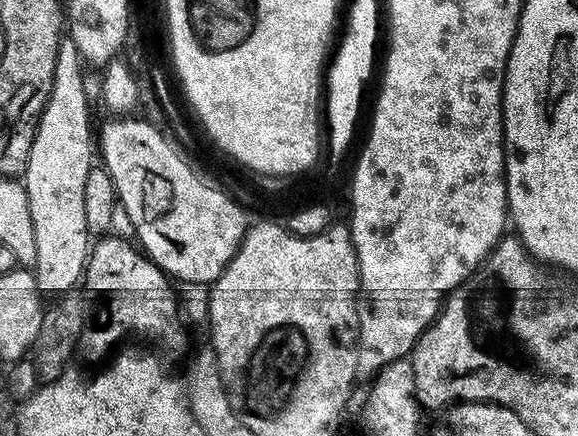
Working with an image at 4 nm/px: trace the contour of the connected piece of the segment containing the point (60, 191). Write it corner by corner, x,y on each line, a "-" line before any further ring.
63,38
59,41
59,53
57,54
57,66
53,76
53,86
51,87
51,97
47,99
47,104
43,108
43,113
39,119
39,125
33,138
33,146
29,150
27,159
27,169
23,171
21,183
27,192
27,201
29,202
29,218
33,218
33,235
37,242
37,258
33,265
33,275
35,284
39,287
40,293
44,297
53,296
52,298
62,298
72,291
74,284
78,285
85,275
87,267
87,257
89,255
89,240
87,244
87,179
91,176
91,155
94,157
97,152
96,145
93,143
93,128
91,132
91,108
87,105
87,84
83,81
83,68
85,61
79,55
77,46
69,38

